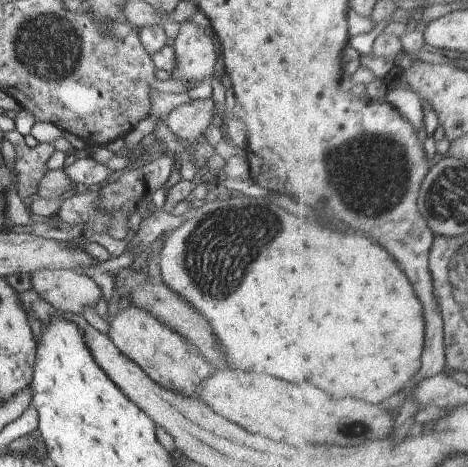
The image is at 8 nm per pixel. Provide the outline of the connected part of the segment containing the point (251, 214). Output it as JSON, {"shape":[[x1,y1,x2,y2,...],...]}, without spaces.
{"shape":[[241,194,240,197,233,197,226,201,216,199,210,203,206,202,195,209,190,219,181,223,166,237,163,248,160,249,158,265,162,283,169,291,179,295,187,305,191,305,203,317,203,321,207,321,207,327,211,329,215,343,221,349,223,359,227,361,229,367,233,366,236,370,267,373,289,383,309,381,313,385,321,385,321,389,329,391,333,397,347,398,347,395,351,395,367,403,385,404,389,397,393,397,395,393,403,391,407,385,411,384,413,377,421,369,421,353,425,349,423,303,419,301,415,293,416,288,395,257,365,235,329,229,321,225,317,219,287,215,267,199,259,199,259,197,253,199,253,197,243,197]]}

